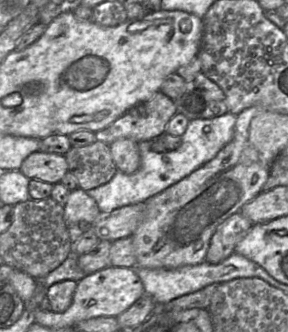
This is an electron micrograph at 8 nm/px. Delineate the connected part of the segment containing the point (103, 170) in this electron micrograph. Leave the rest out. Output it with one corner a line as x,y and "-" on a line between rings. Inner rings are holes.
102,141
82,147
71,147
64,154
68,171
78,181
78,188
88,191
109,182
117,168
110,147

